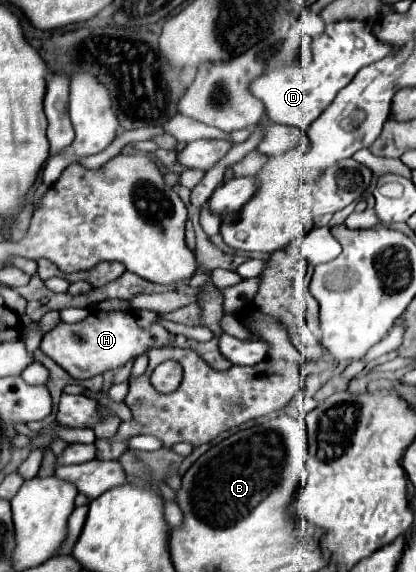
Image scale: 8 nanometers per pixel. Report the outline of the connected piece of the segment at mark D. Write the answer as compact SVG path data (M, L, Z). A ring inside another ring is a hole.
M342 20L336 24L328 24L324 34L314 40L312 50L314 50L314 62L306 74L302 74L302 70L292 66L292 68L270 70L268 74L252 82L252 94L256 94L256 98L264 102L266 116L272 122L308 130L310 124L332 104L338 90L342 90L360 68L378 62L394 48L374 38L370 22Z

